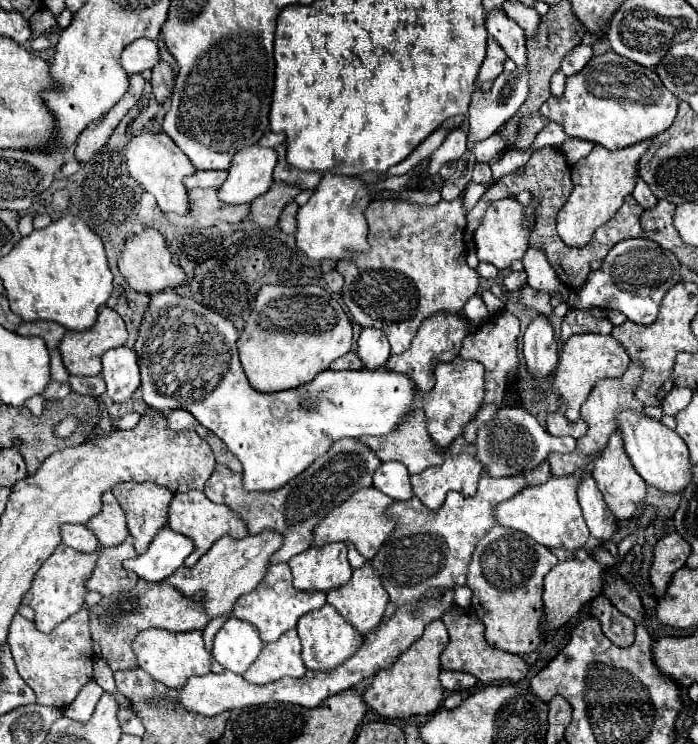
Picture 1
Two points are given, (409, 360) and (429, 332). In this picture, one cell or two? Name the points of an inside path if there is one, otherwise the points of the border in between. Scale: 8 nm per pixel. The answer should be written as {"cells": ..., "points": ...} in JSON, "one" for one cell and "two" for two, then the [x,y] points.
{"cells":"one","points":[[424,348]]}

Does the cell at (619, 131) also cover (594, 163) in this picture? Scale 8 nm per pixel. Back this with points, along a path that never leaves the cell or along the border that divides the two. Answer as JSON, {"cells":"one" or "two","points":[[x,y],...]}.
{"cells":"two","points":[[594,145],[601,145],[610,151],[621,151],[623,148],[633,147],[635,144],[650,140]]}

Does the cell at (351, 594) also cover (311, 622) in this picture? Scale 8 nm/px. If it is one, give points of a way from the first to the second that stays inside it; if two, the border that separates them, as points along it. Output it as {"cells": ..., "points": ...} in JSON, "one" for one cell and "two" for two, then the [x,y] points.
{"cells":"two","points":[[326,603],[333,606],[364,637]]}

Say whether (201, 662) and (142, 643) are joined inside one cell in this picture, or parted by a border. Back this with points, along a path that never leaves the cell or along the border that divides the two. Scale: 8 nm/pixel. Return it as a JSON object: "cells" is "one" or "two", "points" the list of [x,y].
{"cells":"one","points":[[168,658]]}

